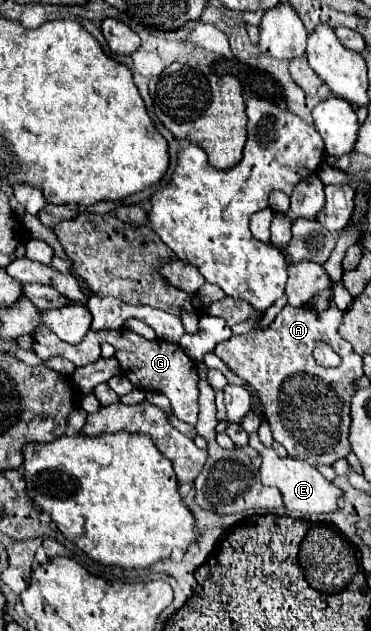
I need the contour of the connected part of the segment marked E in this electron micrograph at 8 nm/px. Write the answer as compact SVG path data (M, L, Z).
M265 446L259 448L259 454L263 458L263 464L259 468L261 482L265 486L275 486L281 496L283 504L289 512L301 512L301 514L315 514L315 512L335 512L337 510L337 498L341 496L341 490L333 486L333 482L325 480L311 464L295 460L295 458L277 458L277 454Z

